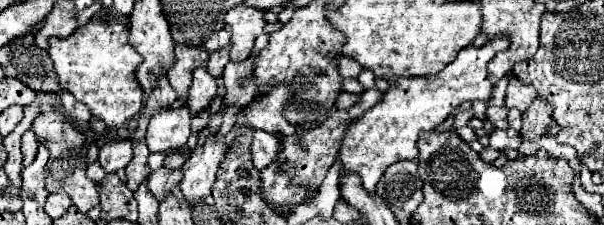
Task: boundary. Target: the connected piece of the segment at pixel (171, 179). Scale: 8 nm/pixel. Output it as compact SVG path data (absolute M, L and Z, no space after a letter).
M160 166L156 172L152 172L150 180L148 180L148 188L154 194L154 198L158 202L162 202L162 198L166 198L166 194L170 192L172 186L176 186L182 180L182 170L170 170L166 166Z

